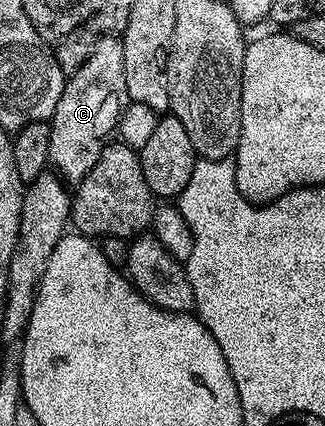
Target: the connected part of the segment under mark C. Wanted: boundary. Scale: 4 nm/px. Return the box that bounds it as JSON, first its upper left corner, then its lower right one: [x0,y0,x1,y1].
[48,34,127,186]

